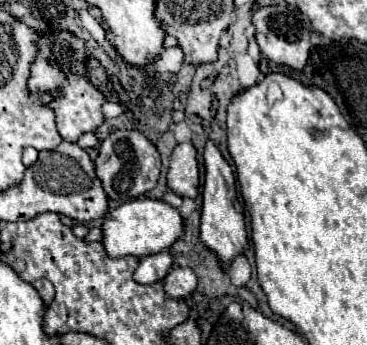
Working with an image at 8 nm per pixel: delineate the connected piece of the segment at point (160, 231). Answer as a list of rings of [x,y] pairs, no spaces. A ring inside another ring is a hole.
[[[135,198],[129,200],[109,214],[105,214],[101,224],[105,252],[109,258],[121,258],[121,256],[137,256],[145,258],[149,254],[157,254],[165,248],[171,248],[171,244],[181,236],[183,232],[183,218],[179,216],[177,208],[169,206],[163,200],[151,200],[151,198]]]

